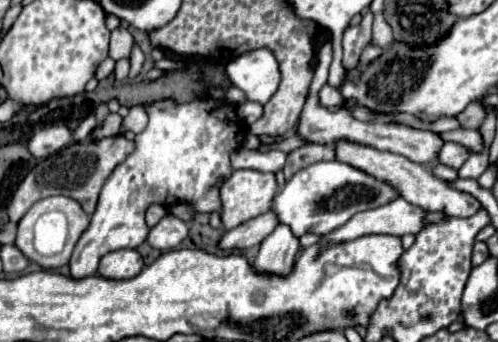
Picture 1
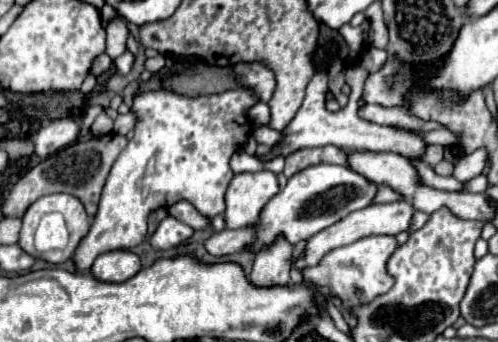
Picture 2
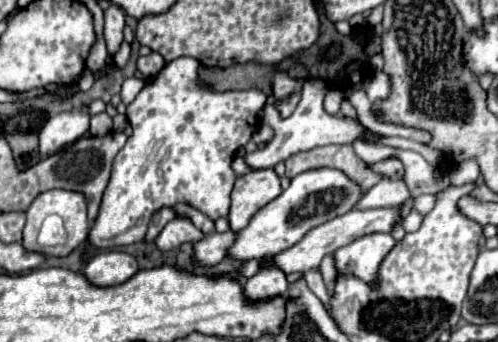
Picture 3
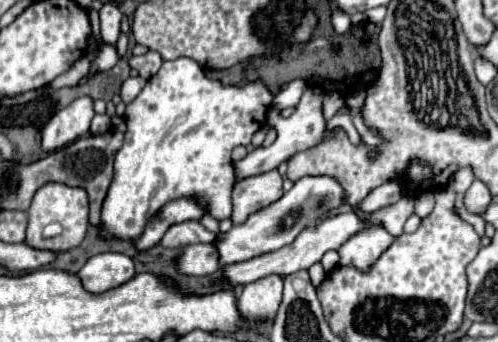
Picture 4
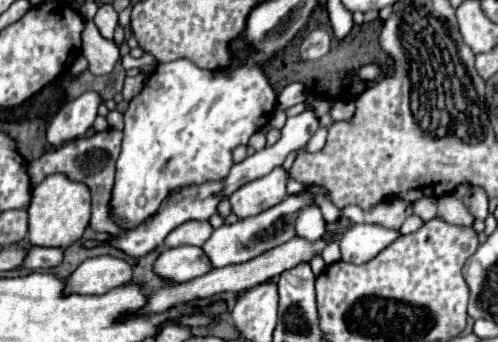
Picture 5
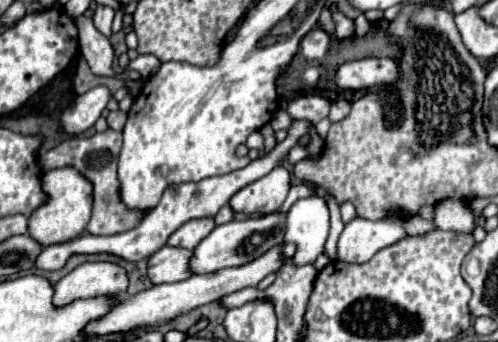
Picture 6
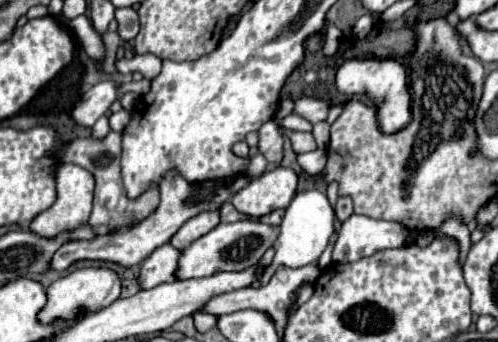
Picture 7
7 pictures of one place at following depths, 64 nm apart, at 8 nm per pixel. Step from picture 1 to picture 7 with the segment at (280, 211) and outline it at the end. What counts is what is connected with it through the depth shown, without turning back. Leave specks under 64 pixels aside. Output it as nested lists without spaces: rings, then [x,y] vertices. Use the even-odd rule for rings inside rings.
[[[240,220],[234,224],[218,224],[214,230],[192,242],[186,250],[182,250],[180,266],[176,270],[178,280],[186,278],[204,278],[216,272],[238,272],[252,264],[256,264],[262,254],[274,246],[276,236],[280,234],[280,226],[254,222],[254,220]]]

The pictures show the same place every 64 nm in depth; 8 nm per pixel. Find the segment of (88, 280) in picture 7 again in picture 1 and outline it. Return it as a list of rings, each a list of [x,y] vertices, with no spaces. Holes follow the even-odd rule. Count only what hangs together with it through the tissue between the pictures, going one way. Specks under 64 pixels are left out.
[[[120,248],[114,252],[108,252],[98,266],[98,274],[104,278],[114,278],[114,280],[122,280],[122,278],[134,278],[142,272],[144,268],[144,260],[140,256],[138,250],[134,248]]]

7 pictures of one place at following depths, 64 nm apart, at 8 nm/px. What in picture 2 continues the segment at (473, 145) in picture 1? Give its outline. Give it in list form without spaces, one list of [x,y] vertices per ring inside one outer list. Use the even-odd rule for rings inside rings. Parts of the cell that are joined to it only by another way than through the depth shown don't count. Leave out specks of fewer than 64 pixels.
[[[446,128],[444,130],[432,130],[432,132],[428,132],[424,140],[428,144],[440,144],[440,146],[454,146],[454,144],[460,142],[460,138],[454,132],[446,130]]]

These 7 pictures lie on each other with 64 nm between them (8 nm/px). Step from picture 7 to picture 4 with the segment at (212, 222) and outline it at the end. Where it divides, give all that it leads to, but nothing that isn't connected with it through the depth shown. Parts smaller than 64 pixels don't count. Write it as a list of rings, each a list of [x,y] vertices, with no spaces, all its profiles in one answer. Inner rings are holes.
[[[186,220],[180,224],[172,224],[166,230],[166,234],[160,240],[160,246],[178,248],[178,246],[188,246],[188,244],[196,244],[196,242],[212,242],[214,238],[216,238],[216,234],[202,228],[196,220]]]

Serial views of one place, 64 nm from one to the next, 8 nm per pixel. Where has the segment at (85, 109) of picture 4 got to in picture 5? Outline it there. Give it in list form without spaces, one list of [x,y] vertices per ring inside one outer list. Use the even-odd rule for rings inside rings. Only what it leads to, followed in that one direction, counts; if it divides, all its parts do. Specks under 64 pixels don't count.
[[[86,92],[76,100],[68,102],[50,122],[46,130],[46,140],[50,146],[60,146],[76,140],[88,132],[94,118],[98,116],[100,96],[96,92]]]

